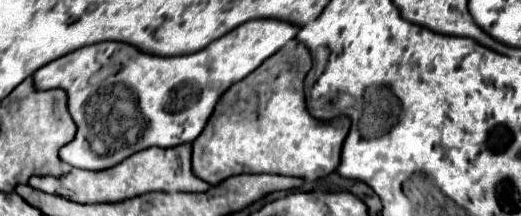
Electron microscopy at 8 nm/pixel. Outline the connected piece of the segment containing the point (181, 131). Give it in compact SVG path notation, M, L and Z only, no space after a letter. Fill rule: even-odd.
M259 18L241 24L239 28L231 30L223 38L211 42L207 48L189 54L189 56L153 56L147 52L137 50L133 44L127 42L99 42L87 48L79 48L67 56L61 56L43 68L37 70L37 86L39 90L63 88L69 94L69 112L77 124L77 136L73 142L61 148L59 156L63 162L71 164L73 168L83 170L103 170L111 168L131 154L159 146L159 148L173 148L185 142L193 142L199 132L203 130L207 118L211 116L219 96L235 82L243 80L255 68L259 68L271 54L279 52L289 40L297 36L299 28L275 20L275 18Z

